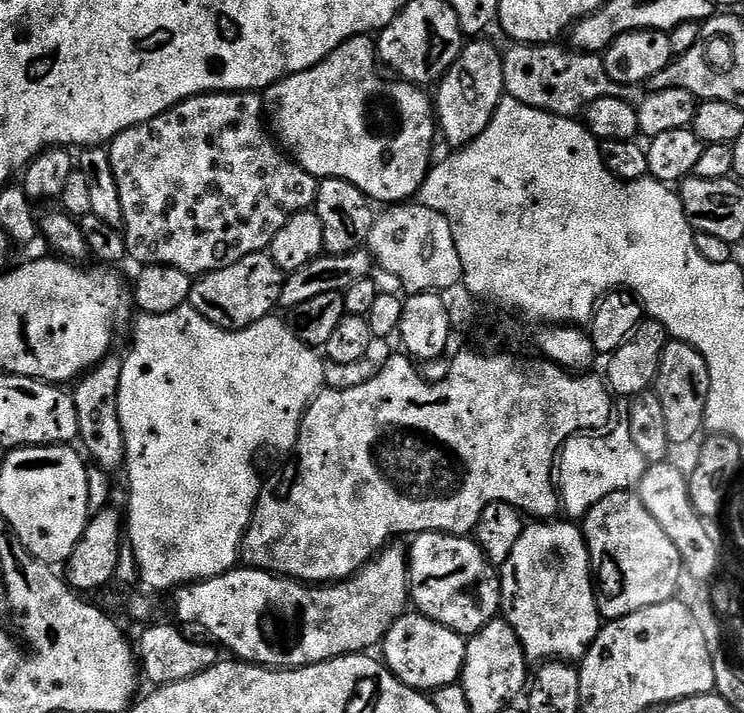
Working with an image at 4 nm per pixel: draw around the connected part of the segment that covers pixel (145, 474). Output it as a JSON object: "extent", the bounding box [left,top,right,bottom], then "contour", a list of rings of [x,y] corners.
{"extent":[118,306,325,590],"contour":[[[190,306],[170,310],[170,314],[157,316],[141,315],[136,329],[132,332],[132,349],[123,357],[124,369],[122,382],[118,390],[118,418],[122,422],[122,434],[126,438],[126,473],[128,472],[128,516],[126,512],[126,540],[132,546],[136,559],[136,571],[139,583],[148,588],[169,588],[175,590],[189,582],[207,580],[209,576],[221,570],[231,570],[238,564],[238,545],[244,531],[252,520],[256,508],[256,499],[260,497],[262,476],[256,473],[252,459],[259,454],[260,448],[273,444],[282,451],[291,453],[296,447],[300,433],[300,423],[305,410],[315,396],[325,387],[324,365],[321,353],[306,346],[294,338],[283,319],[276,320],[270,315],[264,320],[254,322],[248,328],[237,332],[227,332],[224,328],[214,326],[198,310]]]}

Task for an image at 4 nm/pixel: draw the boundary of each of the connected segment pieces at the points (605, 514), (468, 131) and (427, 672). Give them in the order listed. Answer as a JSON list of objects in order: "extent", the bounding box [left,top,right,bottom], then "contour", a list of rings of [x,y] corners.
[{"extent":[582,491,682,621],"contour":[[[635,491],[606,494],[602,502],[598,502],[582,518],[584,540],[588,543],[588,558],[592,561],[592,578],[596,590],[596,605],[605,621],[617,620],[623,616],[634,614],[646,606],[654,606],[658,602],[666,602],[677,595],[676,587],[682,576],[682,561],[678,554],[678,546],[670,542],[666,530],[654,522],[654,514],[646,510]]]},{"extent":[434,41,504,146],"contour":[[[469,41],[437,85],[434,116],[439,133],[441,130],[450,143],[456,144],[452,146],[463,146],[478,138],[504,98],[503,55],[490,43],[482,41]]]},{"extent":[382,614,468,694],"contour":[[[405,614],[389,626],[382,641],[383,648],[382,660],[389,670],[406,686],[428,694],[433,688],[459,681],[468,646],[465,637],[454,630],[419,614]]]}]

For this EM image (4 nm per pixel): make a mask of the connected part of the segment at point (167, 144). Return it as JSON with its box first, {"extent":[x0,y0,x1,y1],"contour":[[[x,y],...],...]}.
{"extent":[107,91,317,278],"contour":[[[255,91],[221,92],[183,100],[182,103],[174,105],[158,118],[119,132],[107,145],[107,149],[110,166],[114,170],[114,182],[118,186],[118,198],[122,198],[122,218],[124,219],[122,231],[128,247],[128,256],[136,259],[137,265],[140,266],[150,264],[174,266],[174,270],[182,270],[187,276],[193,278],[205,276],[207,272],[214,270],[222,270],[226,266],[234,266],[234,262],[238,262],[250,254],[271,249],[273,238],[278,234],[278,230],[282,230],[288,217],[299,212],[309,211],[316,203],[317,177],[310,175],[305,168],[301,168],[295,160],[285,155],[274,143],[273,137],[266,131],[266,124],[262,119],[261,97]]]}

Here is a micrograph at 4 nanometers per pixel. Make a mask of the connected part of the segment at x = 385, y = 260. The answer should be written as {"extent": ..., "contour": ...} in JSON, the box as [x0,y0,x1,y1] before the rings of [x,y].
{"extent":[366,202,461,294],"contour":[[[401,202],[383,211],[373,219],[366,248],[378,268],[389,272],[405,288],[405,293],[440,294],[445,291],[443,288],[461,283],[458,246],[446,217],[419,202]]]}

